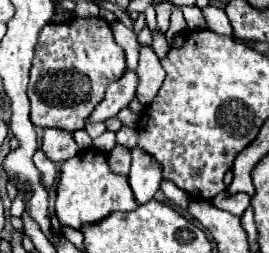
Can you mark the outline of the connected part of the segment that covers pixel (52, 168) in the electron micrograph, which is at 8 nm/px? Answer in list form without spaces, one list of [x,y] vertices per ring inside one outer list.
[[[36,150],[34,164],[36,164],[36,168],[38,168],[38,172],[40,172],[42,180],[44,180],[44,186],[50,188],[56,182],[56,178],[58,178],[58,172],[60,172],[58,164],[54,164],[52,160],[48,160],[48,156],[42,150]]]

